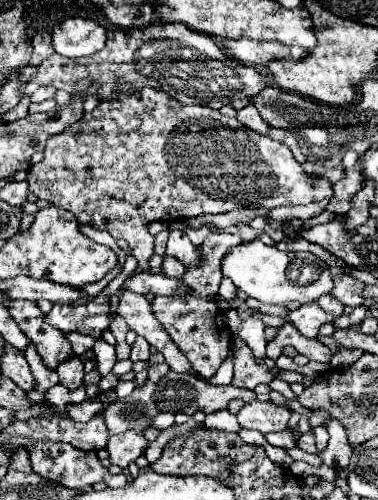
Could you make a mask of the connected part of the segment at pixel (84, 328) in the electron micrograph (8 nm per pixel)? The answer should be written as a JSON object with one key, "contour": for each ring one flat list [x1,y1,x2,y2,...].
{"contour":[[96,295,90,301,76,301,70,305,56,303,52,311,46,315,52,327,58,327,64,333,82,333,94,339,102,337,102,331,110,325,108,319,110,299,104,295]]}

